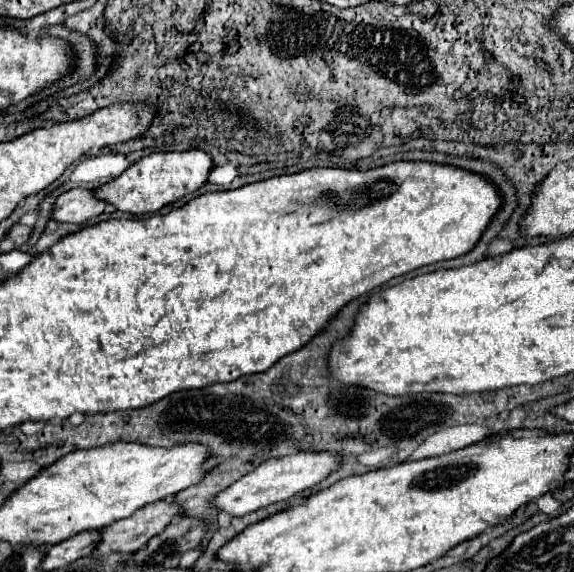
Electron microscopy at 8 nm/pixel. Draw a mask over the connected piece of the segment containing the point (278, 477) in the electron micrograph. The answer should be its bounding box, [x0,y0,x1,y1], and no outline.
[212,451,340,517]

